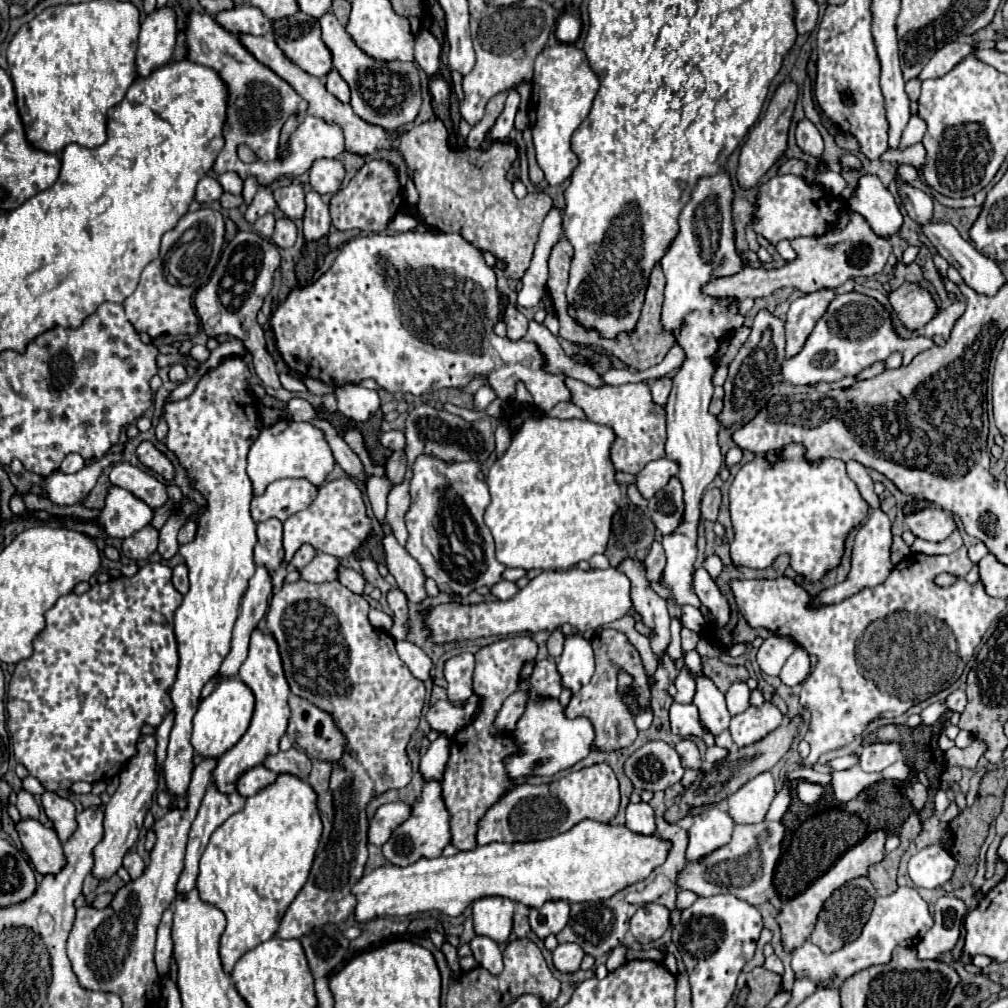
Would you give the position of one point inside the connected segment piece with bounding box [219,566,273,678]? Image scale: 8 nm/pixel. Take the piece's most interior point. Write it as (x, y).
(255, 602)

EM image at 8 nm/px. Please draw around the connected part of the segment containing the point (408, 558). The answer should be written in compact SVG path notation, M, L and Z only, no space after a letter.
M393 536L383 538L385 554L387 554L387 568L397 580L397 588L405 592L407 600L421 604L425 602L425 574L419 562L397 544Z

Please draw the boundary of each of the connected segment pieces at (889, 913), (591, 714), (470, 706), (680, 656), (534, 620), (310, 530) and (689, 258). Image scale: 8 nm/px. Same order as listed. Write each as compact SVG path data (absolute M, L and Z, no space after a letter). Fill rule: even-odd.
M903 886L891 896L879 896L875 900L873 912L869 922L865 924L861 936L855 942L845 944L841 950L833 954L823 954L815 944L809 940L803 942L791 958L791 968L795 972L795 978L813 978L819 980L819 986L833 986L833 978L849 978L859 970L865 970L873 964L889 964L891 952L895 946L917 946L919 940L925 936L925 932L933 926L933 918L929 914L927 902L921 898L915 888Z
M603 628L591 638L591 644L595 650L597 670L595 670L591 682L587 686L583 686L577 694L573 694L573 698L567 706L567 716L569 718L575 718L575 716L589 718L595 726L595 750L611 752L611 750L631 746L637 738L633 714L629 714L629 706L625 706L625 702L621 702L621 694L617 690L617 670L625 670L633 678L633 686L637 686L637 694L641 694L641 702L651 704L651 682L649 682L649 674L645 672L641 654L637 652L637 648L629 642L629 638L623 632Z
M477 694L469 696L465 706L453 706L449 700L439 700L427 712L429 726L437 732L443 732L447 738L453 738L461 726L467 726L469 718L477 718Z
M673 618L673 620L671 620L671 644L669 644L667 654L669 654L671 660L675 662L675 668L677 668L677 670L683 670L683 668L685 668L685 652L683 652L683 648L681 648L679 630L681 630L681 622L679 622L677 618Z
M571 568L571 570L547 570L547 572L539 574L507 602L499 600L499 602L485 602L485 604L475 604L475 606L455 606L455 604L437 606L429 612L427 626L431 630L433 642L475 640L475 638L493 636L493 634L511 636L517 632L553 630L557 626L563 626L565 622L571 624L577 632L591 632L591 630L597 630L601 624L623 618L625 614L629 614L629 610L633 610L633 600L629 596L629 578L625 578L625 574L621 574L621 570L617 570L617 568L607 568L607 570Z
M339 478L333 482L325 482L319 486L319 494L315 502L293 514L283 524L283 550L285 550L285 564L291 562L293 554L303 546L311 544L317 552L325 552L337 558L351 556L373 532L373 522L367 516L367 504L365 504L365 492L361 486L357 486L355 480Z
M721 168L717 174L709 178L701 178L691 192L691 200L685 204L679 216L679 234L669 244L669 250L665 252L661 266L667 278L665 286L665 302L663 302L663 314L661 322L665 330L671 330L679 334L683 326L683 318L693 310L711 310L715 304L715 298L709 298L701 294L701 284L715 278L715 276L727 276L741 270L743 262L737 256L735 250L735 226L731 218L731 206L733 206L733 184L731 176L725 168Z

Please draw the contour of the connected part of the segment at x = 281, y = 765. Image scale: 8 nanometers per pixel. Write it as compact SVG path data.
M291 748L287 752L277 752L275 756L267 756L263 766L267 766L269 770L273 770L277 774L291 774L301 780L307 780L311 774L309 756L297 748Z

